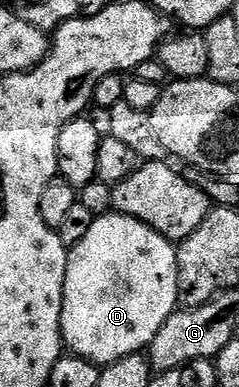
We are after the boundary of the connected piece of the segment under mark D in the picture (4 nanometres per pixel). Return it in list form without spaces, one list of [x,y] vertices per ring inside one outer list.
[[[121,214],[100,216],[92,222],[92,230],[88,230],[85,238],[80,238],[80,242],[76,242],[76,246],[69,249],[66,257],[64,294],[62,295],[62,339],[65,347],[73,355],[90,360],[93,364],[105,366],[115,364],[125,356],[141,353],[143,350],[149,349],[152,338],[156,338],[160,326],[164,326],[164,322],[168,322],[168,318],[178,307],[178,249],[171,241],[165,240],[159,232],[152,230],[152,226],[148,226],[131,216]]]

